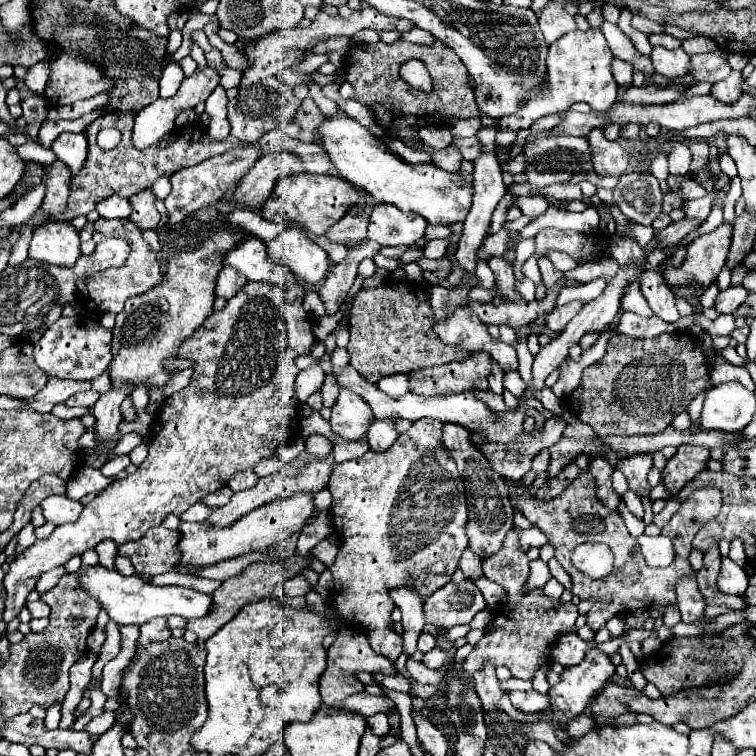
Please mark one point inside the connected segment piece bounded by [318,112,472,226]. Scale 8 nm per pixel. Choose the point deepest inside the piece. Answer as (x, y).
(441, 197)

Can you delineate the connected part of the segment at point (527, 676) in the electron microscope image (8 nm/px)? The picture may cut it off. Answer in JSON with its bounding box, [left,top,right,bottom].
[462,526,578,680]

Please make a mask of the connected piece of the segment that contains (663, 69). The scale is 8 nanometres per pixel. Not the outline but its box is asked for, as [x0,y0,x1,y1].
[650,46,690,78]

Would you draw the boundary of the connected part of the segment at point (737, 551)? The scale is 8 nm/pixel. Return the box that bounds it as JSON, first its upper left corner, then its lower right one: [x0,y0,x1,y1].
[728,540,748,566]

